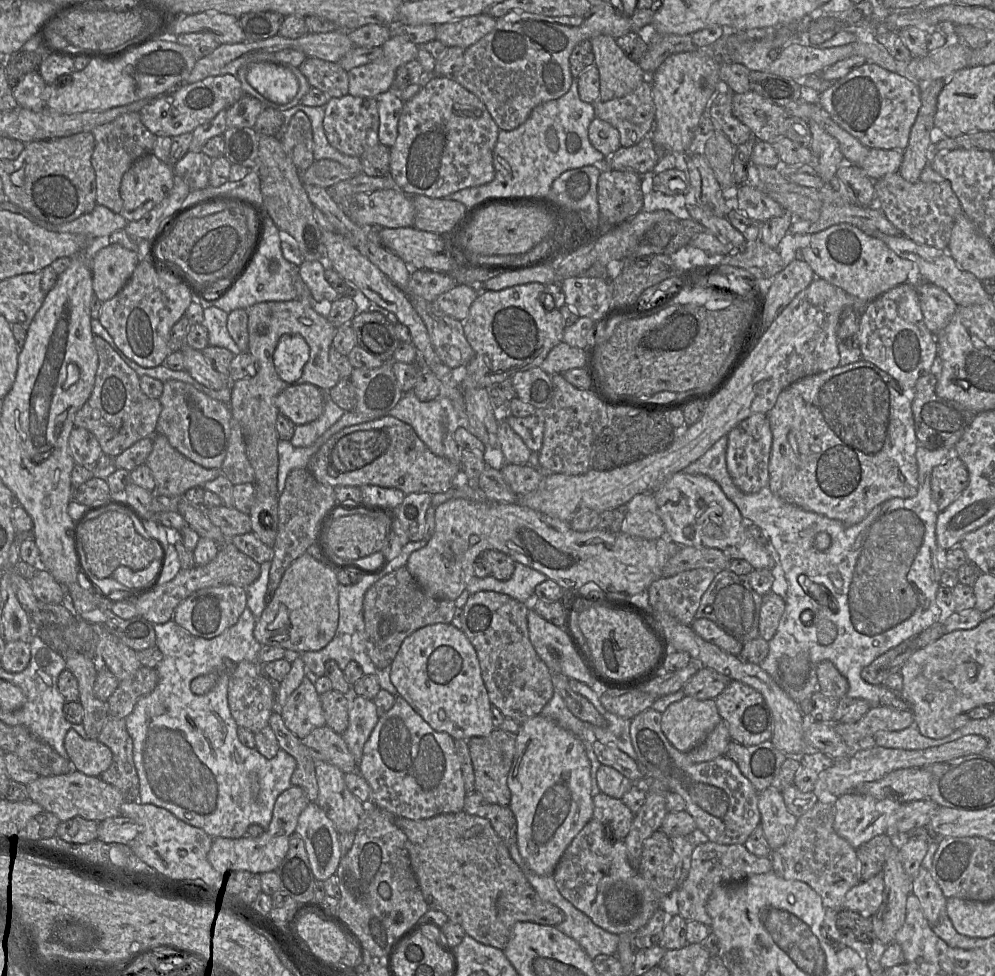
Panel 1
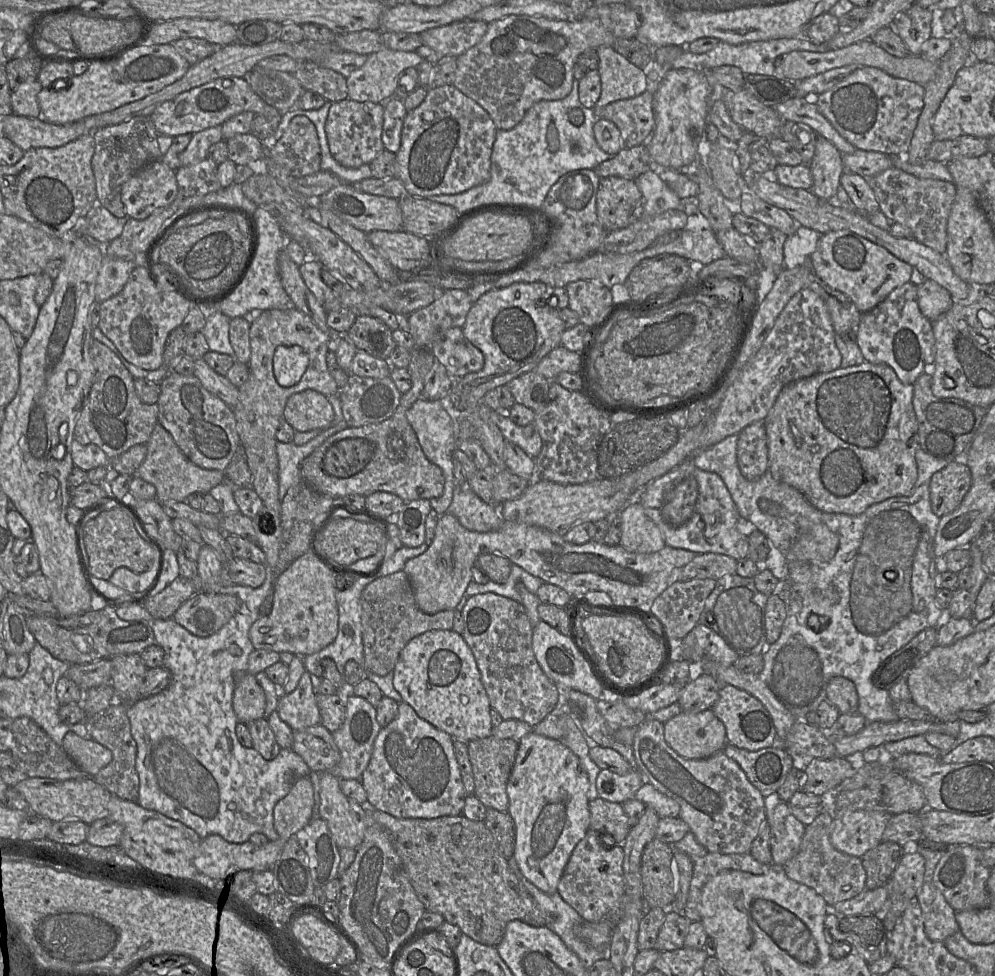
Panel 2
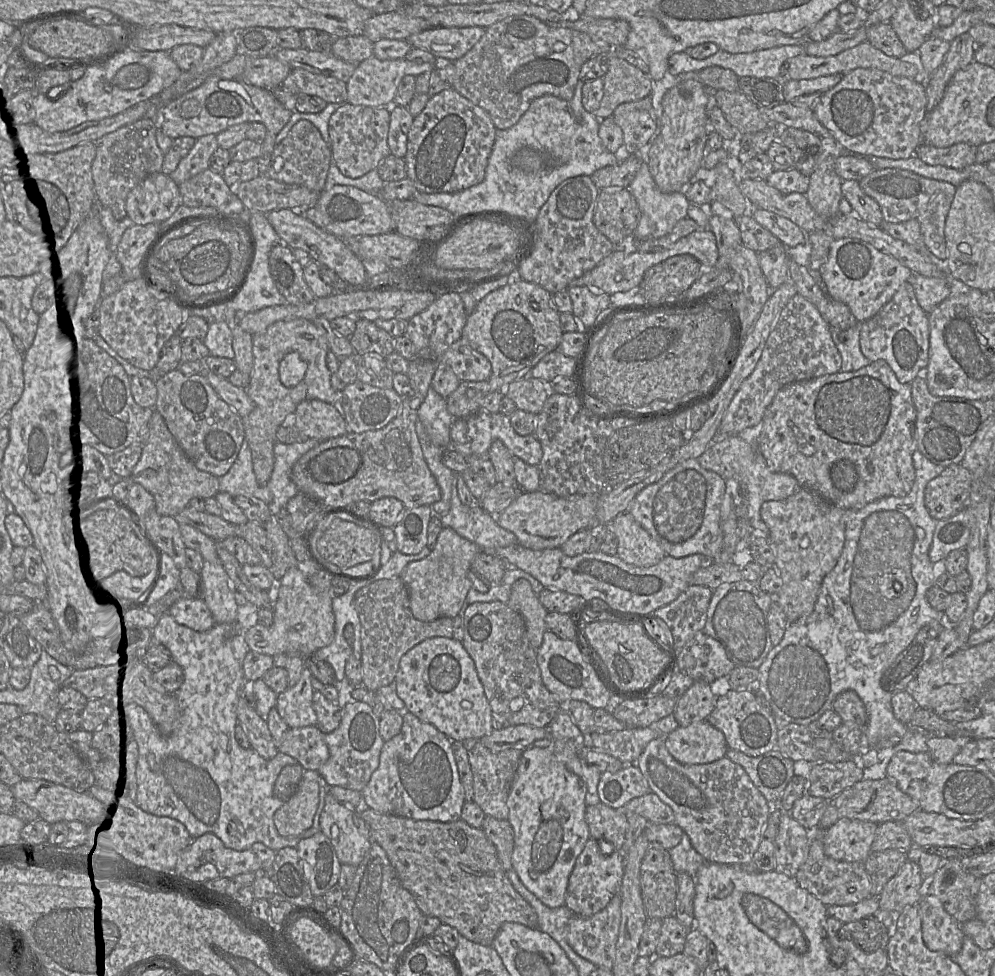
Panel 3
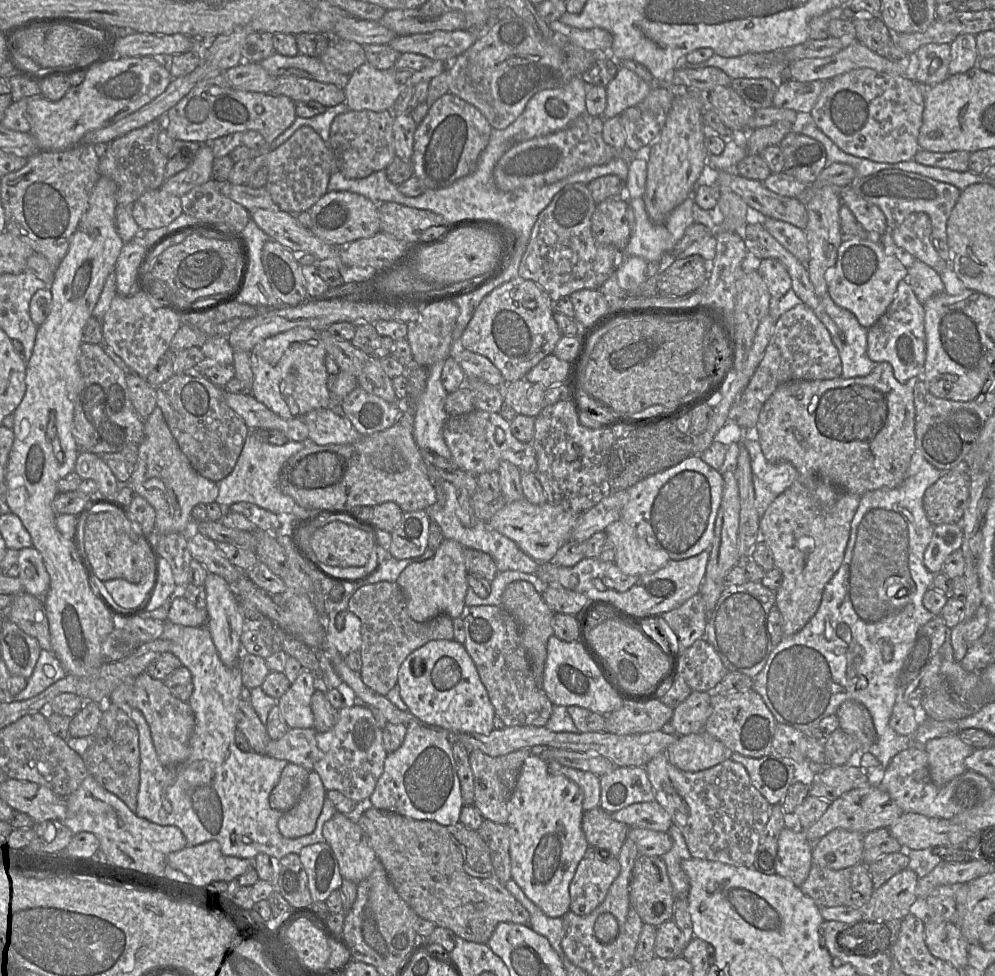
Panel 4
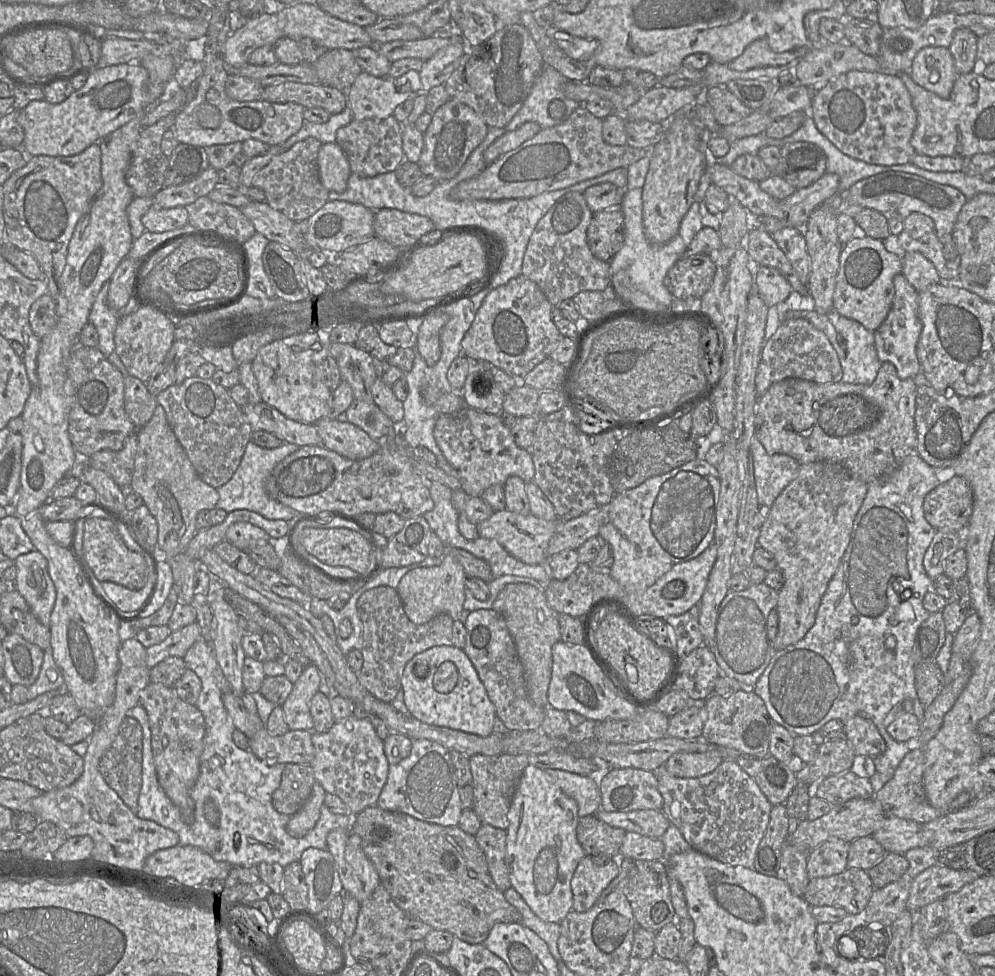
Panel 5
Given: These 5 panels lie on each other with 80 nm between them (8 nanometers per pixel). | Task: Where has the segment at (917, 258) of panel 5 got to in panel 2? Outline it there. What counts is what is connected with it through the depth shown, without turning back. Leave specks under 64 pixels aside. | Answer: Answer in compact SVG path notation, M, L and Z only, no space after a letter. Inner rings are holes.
M923 279L917 285L917 296L921 313L931 322L946 313L954 303L947 289L929 279Z

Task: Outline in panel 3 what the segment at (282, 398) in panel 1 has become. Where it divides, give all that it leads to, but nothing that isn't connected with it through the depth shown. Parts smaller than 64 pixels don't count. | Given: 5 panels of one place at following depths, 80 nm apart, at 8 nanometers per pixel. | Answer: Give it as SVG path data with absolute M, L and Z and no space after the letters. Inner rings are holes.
M318 400L301 401L289 421L300 436L324 441L348 432L343 415L333 404Z

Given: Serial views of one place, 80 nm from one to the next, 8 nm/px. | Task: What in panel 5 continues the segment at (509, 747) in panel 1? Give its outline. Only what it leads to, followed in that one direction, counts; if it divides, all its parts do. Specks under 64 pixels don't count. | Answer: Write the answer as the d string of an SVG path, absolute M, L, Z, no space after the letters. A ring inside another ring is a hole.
M475 754L469 757L470 768L473 776L473 810L483 824L507 830L507 814L519 779L524 769L529 765L529 755Z

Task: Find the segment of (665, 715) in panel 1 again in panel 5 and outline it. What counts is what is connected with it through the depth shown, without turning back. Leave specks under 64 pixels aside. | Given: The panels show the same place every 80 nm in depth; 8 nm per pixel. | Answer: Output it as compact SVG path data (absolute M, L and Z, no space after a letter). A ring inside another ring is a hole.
M717 748L702 753L677 752L665 763L667 772L677 778L698 778L711 773L723 762Z

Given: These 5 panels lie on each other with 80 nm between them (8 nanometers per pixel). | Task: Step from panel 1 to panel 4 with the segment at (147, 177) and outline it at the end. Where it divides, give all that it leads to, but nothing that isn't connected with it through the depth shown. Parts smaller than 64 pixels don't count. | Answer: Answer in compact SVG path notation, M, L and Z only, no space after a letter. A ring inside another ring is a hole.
M160 189L145 192L132 207L132 216L141 230L167 226L182 213L180 198Z

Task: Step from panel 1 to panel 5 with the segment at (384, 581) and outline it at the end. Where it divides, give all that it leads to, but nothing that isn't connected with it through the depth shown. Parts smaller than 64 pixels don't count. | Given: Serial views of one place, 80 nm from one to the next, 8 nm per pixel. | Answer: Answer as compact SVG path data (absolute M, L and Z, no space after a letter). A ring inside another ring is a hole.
M377 586L362 593L357 601L357 610L363 625L361 652L363 664L358 672L360 684L377 699L391 703L401 689L401 677L405 665L416 654L435 646L453 646L453 622L448 614L439 614L431 621L418 625L406 615L398 591L390 586Z

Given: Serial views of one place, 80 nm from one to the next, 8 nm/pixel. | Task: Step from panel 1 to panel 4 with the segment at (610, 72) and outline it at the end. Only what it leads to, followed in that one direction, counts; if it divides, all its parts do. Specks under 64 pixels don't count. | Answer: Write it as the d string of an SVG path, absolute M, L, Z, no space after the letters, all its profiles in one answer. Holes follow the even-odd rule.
M619 66L617 74L606 86L606 108L602 119L619 116L629 107L639 105L649 94L652 86L631 70Z

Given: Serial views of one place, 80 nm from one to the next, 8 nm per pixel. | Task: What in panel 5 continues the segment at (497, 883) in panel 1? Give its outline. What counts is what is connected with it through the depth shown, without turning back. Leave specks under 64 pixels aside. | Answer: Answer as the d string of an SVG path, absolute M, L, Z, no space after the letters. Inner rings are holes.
M374 805L353 817L350 830L359 836L361 848L373 863L381 885L410 918L419 919L433 929L448 931L470 944L482 943L496 923L520 923L520 912L505 899L504 893L493 882L485 855L475 836L458 825L429 823Z

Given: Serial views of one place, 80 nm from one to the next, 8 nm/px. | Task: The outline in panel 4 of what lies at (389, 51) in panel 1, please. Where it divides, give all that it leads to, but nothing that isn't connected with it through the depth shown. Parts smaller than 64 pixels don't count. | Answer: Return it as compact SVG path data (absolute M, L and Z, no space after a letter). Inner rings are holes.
M434 60L420 71L414 70L396 70L394 68L388 70L379 70L373 67L368 62L360 65L350 76L344 93L346 104L349 110L362 111L371 110L374 112L382 112L391 110L395 101L404 89L404 85L413 85L413 87L421 82L432 80L434 77L444 72L449 65L449 62Z

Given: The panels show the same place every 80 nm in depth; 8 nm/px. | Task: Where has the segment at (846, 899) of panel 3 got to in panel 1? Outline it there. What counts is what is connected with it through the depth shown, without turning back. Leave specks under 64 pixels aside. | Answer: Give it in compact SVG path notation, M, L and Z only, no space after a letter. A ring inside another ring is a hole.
M818 801L797 818L787 841L772 851L772 871L787 880L798 880L812 887L822 898L825 909L842 907L846 892L860 882L860 865L856 849L834 830L835 807L830 802Z

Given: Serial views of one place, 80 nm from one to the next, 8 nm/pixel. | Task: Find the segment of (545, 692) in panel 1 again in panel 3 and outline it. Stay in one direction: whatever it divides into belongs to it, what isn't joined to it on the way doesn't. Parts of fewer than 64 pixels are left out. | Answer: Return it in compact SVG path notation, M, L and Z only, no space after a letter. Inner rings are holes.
M499 601L475 602L464 613L464 637L462 644L473 659L478 676L492 711L498 714L505 727L526 724L547 727L560 710L560 701L544 685L537 662L536 650L532 647L522 615Z

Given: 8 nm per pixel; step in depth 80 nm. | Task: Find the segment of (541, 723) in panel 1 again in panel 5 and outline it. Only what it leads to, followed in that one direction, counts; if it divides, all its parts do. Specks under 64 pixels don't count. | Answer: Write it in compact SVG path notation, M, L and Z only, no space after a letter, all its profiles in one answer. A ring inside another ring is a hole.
M529 764L519 779L507 818L505 861L511 886L539 918L547 922L560 923L572 910L570 881L579 861L586 855L576 835L579 821L576 801L567 796L548 777L544 769Z

